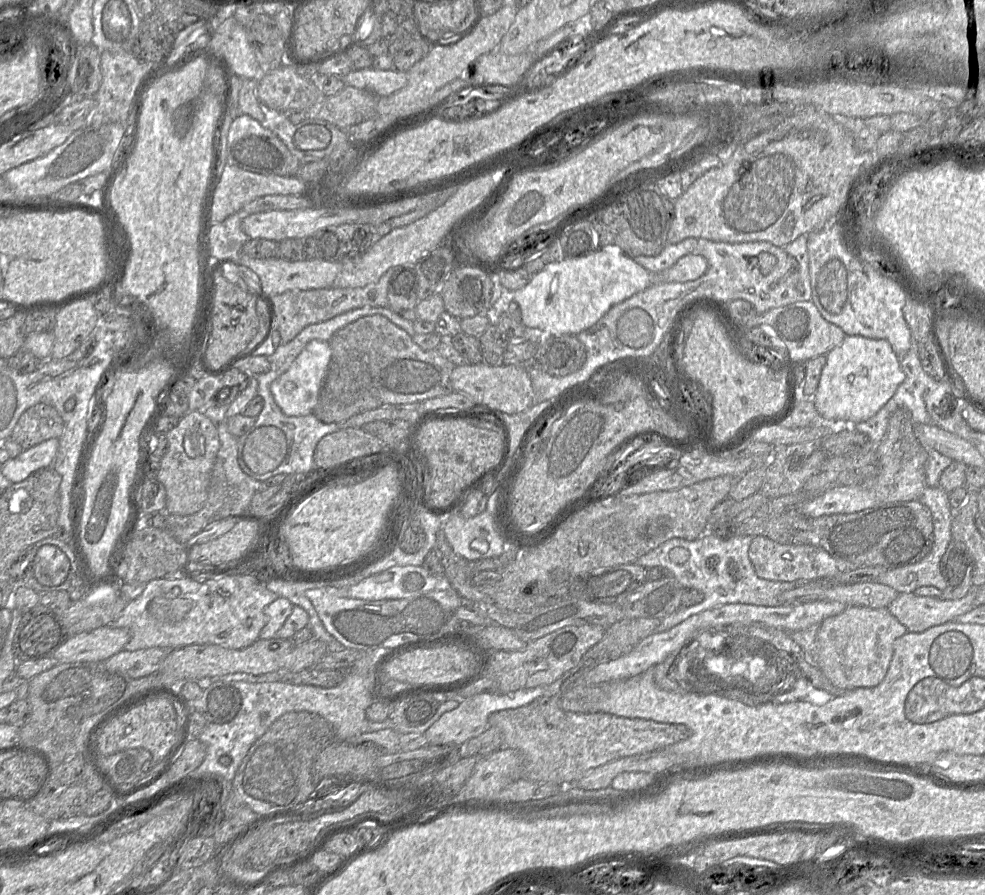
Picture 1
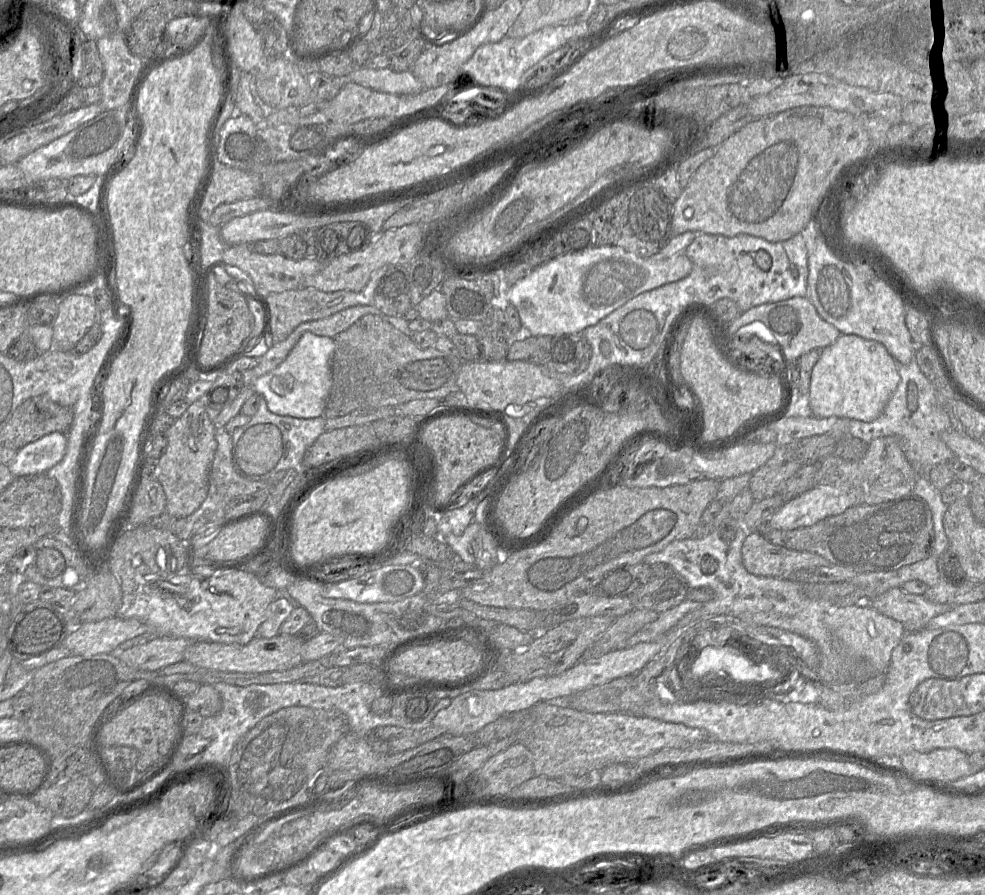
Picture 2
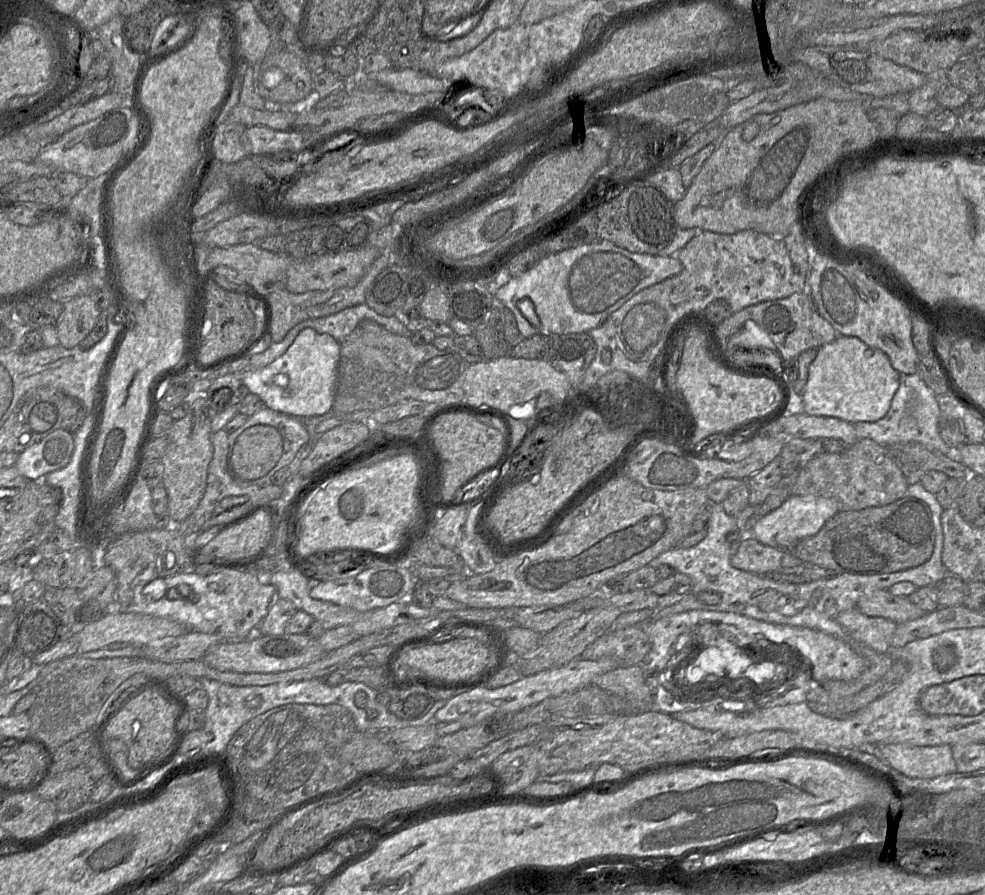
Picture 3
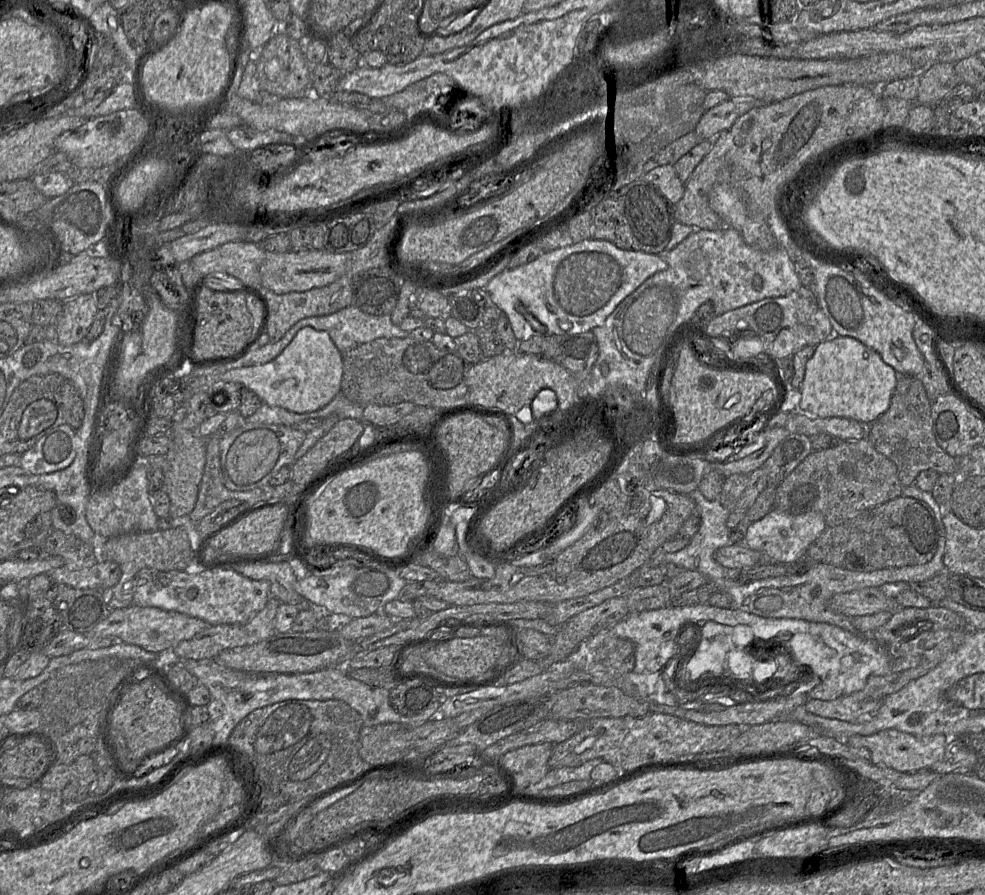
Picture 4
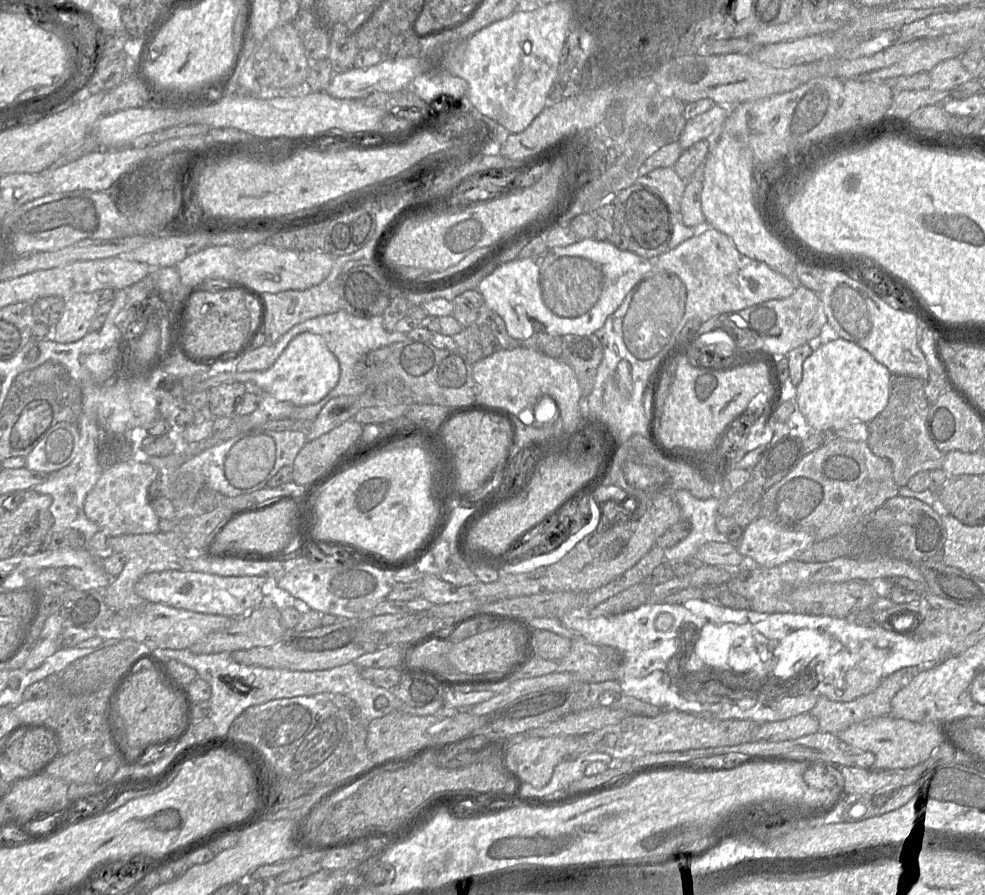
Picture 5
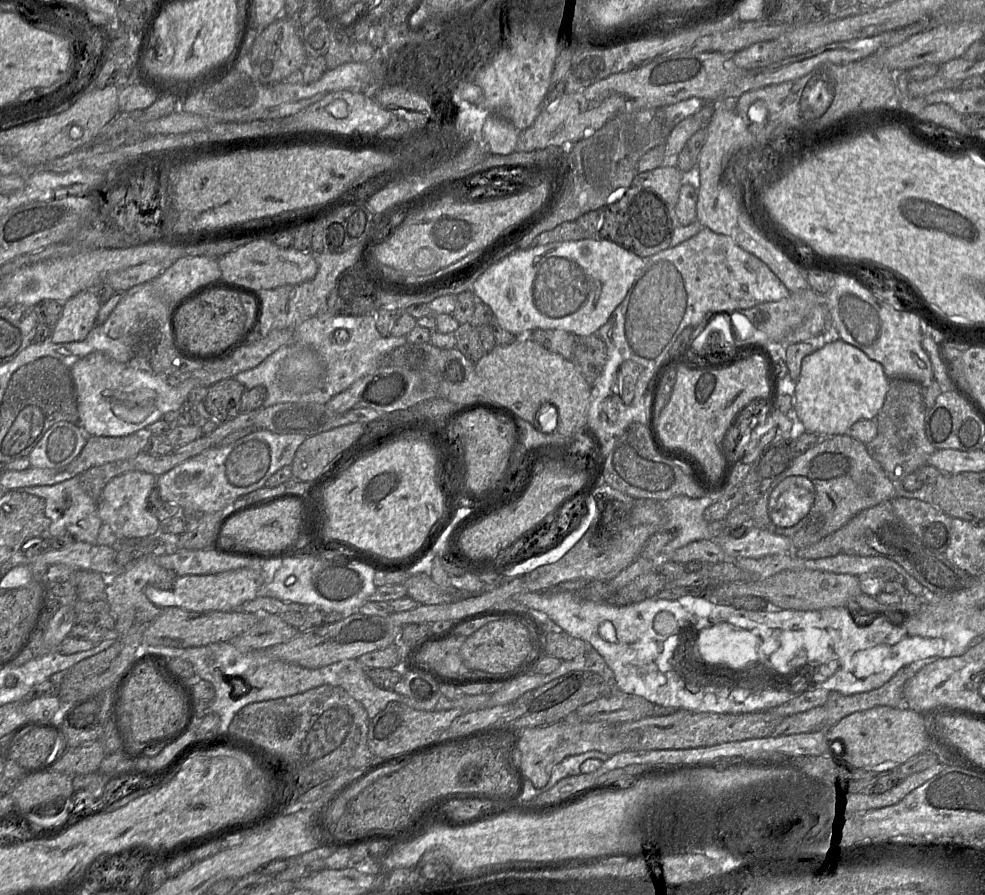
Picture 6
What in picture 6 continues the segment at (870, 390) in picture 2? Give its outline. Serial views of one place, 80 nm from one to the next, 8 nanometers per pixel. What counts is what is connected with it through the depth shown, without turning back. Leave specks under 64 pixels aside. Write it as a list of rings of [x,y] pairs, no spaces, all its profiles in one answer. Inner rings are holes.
[[[839,339],[817,348],[802,360],[796,381],[793,407],[807,432],[844,435],[859,420],[875,419],[889,388],[889,378],[880,363]]]

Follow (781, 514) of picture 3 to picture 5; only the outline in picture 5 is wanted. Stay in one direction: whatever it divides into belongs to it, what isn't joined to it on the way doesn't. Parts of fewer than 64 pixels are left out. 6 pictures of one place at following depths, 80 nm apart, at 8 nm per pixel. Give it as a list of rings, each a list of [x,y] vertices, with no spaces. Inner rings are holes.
[[[758,517],[744,528],[744,534],[737,543],[733,543],[747,564],[774,567],[798,556],[816,542],[813,530],[790,530],[781,527],[766,517]]]

